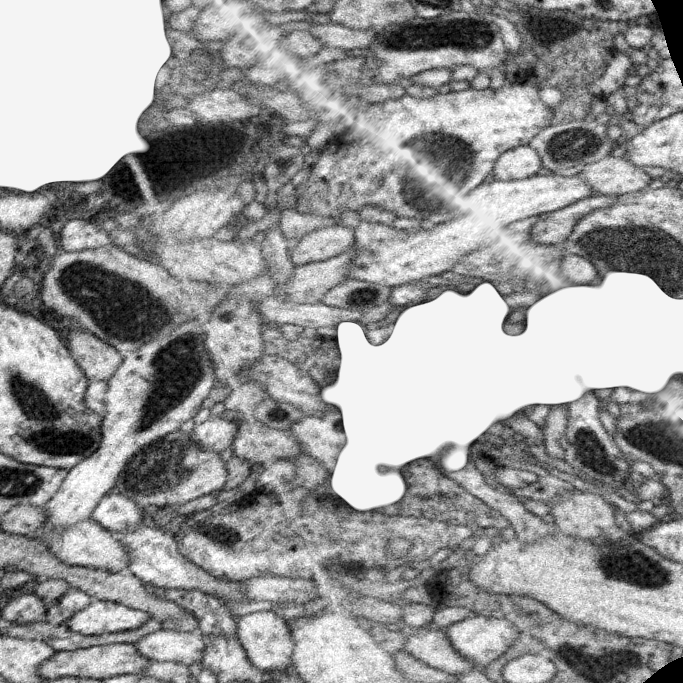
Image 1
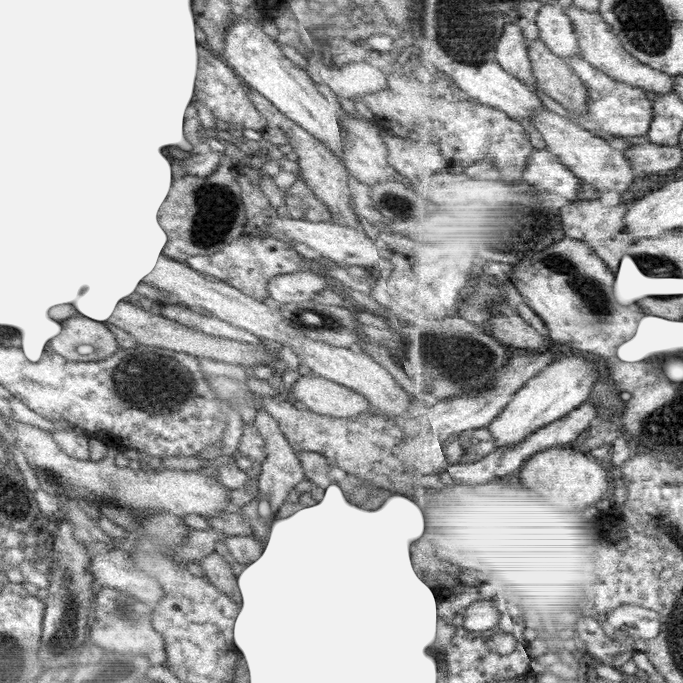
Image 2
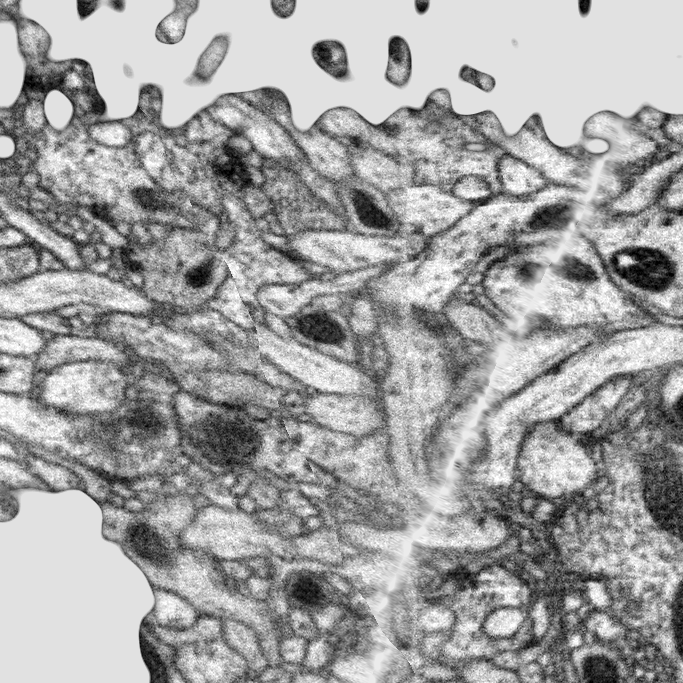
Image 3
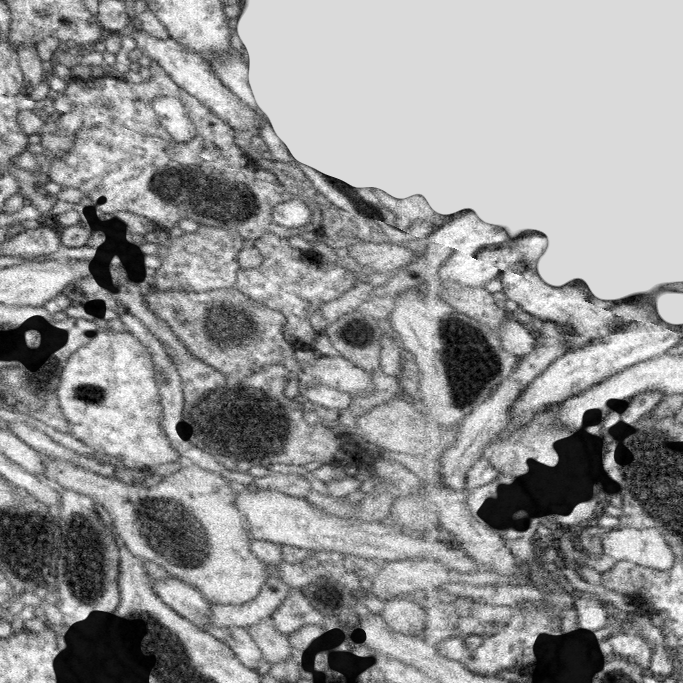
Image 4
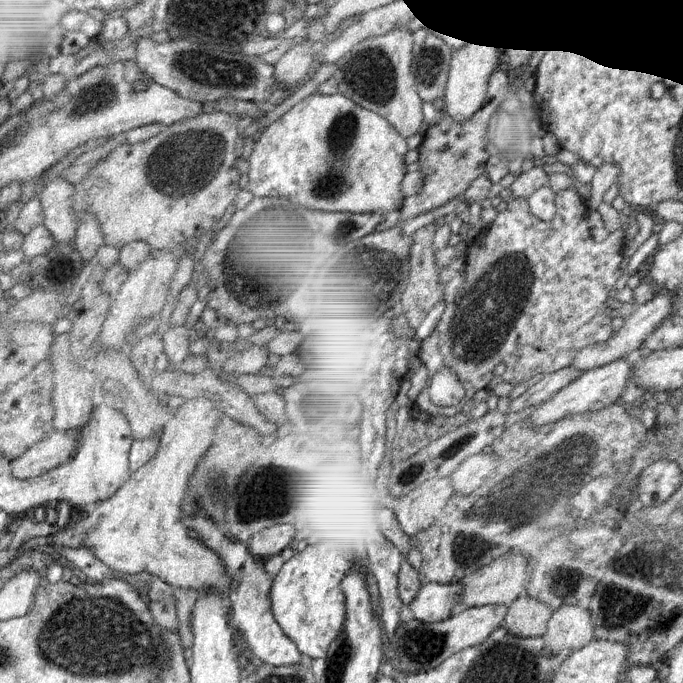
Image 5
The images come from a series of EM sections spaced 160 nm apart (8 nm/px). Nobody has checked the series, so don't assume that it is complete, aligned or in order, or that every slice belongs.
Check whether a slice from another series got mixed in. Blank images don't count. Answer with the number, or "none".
none

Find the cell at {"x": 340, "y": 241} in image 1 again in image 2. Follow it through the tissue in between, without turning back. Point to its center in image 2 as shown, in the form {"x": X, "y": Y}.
{"x": 316, "y": 395}

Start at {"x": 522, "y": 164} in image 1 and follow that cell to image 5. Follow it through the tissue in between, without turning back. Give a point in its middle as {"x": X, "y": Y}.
{"x": 326, "y": 153}

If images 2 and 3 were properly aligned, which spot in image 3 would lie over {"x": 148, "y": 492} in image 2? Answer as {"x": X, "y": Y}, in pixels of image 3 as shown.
{"x": 147, "y": 532}

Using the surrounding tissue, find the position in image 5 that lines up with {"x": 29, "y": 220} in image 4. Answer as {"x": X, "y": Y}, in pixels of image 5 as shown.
{"x": 530, "y": 122}

